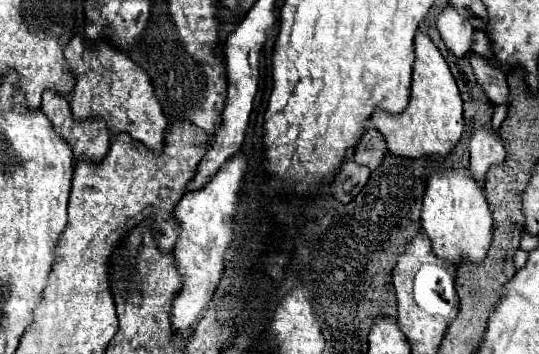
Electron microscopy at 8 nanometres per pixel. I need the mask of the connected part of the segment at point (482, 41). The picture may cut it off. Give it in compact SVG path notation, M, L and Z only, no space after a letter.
M475 31L473 33L473 43L471 43L471 51L481 55L483 59L491 61L493 55L491 55L491 43L489 43L489 37L485 35L485 31Z

